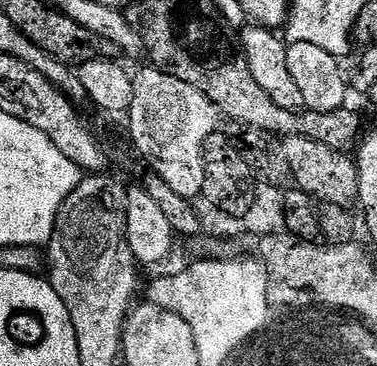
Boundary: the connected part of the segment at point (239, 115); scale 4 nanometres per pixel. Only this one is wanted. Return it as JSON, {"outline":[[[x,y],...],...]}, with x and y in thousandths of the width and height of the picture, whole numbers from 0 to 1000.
{"outline":[[[584,134],[584,145],[573,145],[573,156],[584,156],[584,199],[552,199],[552,268],[592,317],[597,309],[621,331],[615,336],[660,352],[692,352],[729,366],[743,380],[820,374],[828,385],[894,413],[923,413],[923,404],[931,410],[947,393],[958,372],[955,320],[931,292],[889,298],[873,309],[782,303],[737,292],[706,260],[706,249],[684,238],[684,221],[674,216],[658,178],[637,178],[637,158],[645,153],[645,142],[605,145],[605,134]]]}

